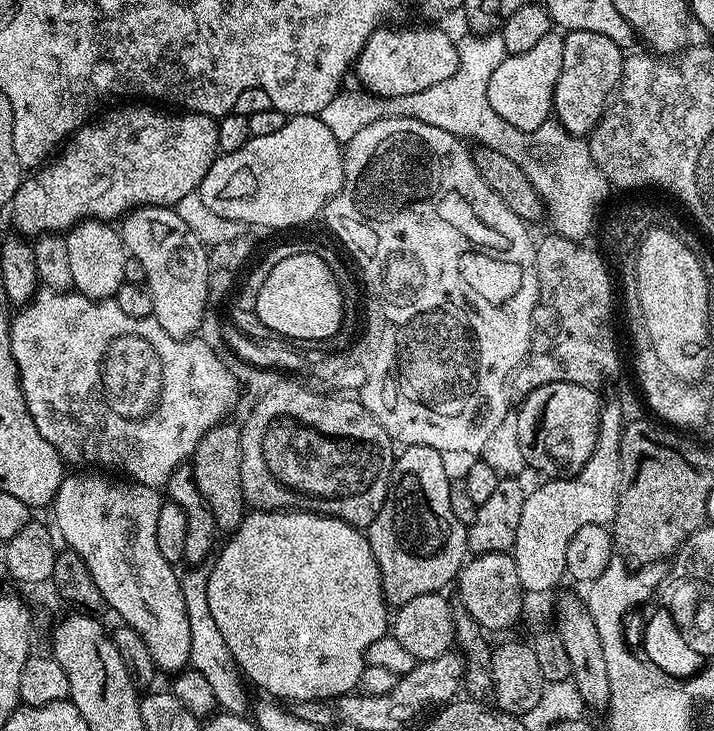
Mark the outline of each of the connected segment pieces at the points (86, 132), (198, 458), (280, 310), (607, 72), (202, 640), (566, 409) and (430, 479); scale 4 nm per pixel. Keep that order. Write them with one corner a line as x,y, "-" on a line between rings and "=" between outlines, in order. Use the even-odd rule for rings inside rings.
148,107
152,108
120,108
110,113
101,124
85,123
71,137
60,157
57,155
51,162
33,171
29,175
32,177
29,180
27,177
21,183
10,205
11,211
16,211
15,231
25,237
35,238
46,232
63,233
82,220
116,222
131,209
175,206
182,198
197,191
220,152
217,121
210,116
195,114
167,116
156,109
159,107
=
221,422
206,432
190,457
192,477
214,514
214,522
221,533
231,534
244,521
246,505
242,494
242,438
241,425
=
298,252
270,270
258,293
255,312
272,334
297,342
331,341
343,322
343,294
322,258
=
572,31
564,36
562,73
555,84
553,111
569,133
586,136
598,125
620,86
625,59
617,44
597,32
=
205,562
187,569
180,581
182,597
185,599
186,614
190,624
190,664
198,674
206,677
214,690
217,705
225,712
243,713
244,688
240,685
241,677
234,667
234,661
228,653
226,642
222,638
222,630
218,630
218,622
214,622
214,614
210,614
210,598
208,583
212,573
211,563
-
233,668
233,669
232,669
-
237,676
237,677
236,677
-
240,679
240,680
239,680
=
550,382
546,386
538,386
538,390
534,390
530,395
523,397
520,408
520,413
516,416
516,444
520,447
520,452
524,455
524,460
536,472
552,472
548,474
556,474
559,468
565,468
563,471
568,474
575,474
579,472
580,467
583,466
587,460
594,454
596,445
600,439
600,410
602,407
602,400
595,396
593,389
587,384
571,384
570,382
=
417,444
407,445
401,452
404,453
395,457
392,466
386,502
382,502
378,518
374,518
374,522
366,530
370,550
378,562
384,581
384,595
392,606
410,602
410,598
418,598
422,594
443,593
444,587
459,577
469,555
468,529
465,524
458,522
458,518
454,518
454,510
450,510
453,477
448,476
448,468
444,465
445,457
430,446

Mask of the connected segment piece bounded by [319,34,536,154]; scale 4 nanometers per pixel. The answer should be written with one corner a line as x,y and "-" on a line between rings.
467,34
457,41
459,50
459,66
454,75
438,82
426,90
415,91
414,94
376,96
366,90
341,89
320,111
319,118
329,127
332,136
341,144
352,141
355,134
368,125
386,118
414,118
430,126
446,130
448,133
464,140
474,138
481,147
497,150
504,154
504,148
496,144
504,144
504,140
520,140
520,136
536,136
534,131
518,130
504,118
495,113
489,100
489,82
494,70
504,61
508,53
505,43
498,34

